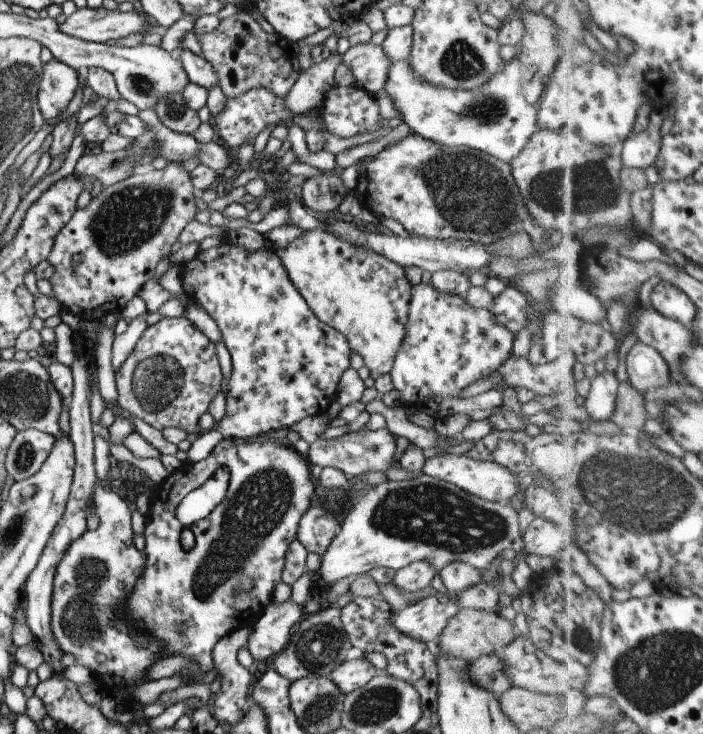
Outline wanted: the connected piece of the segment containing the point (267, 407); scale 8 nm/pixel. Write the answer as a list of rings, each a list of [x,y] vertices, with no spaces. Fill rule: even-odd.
[[[226,240],[218,244],[218,246],[214,246],[214,248],[198,251],[193,260],[181,265],[180,277],[184,294],[188,298],[191,298],[196,304],[200,304],[200,306],[216,320],[216,324],[218,324],[222,331],[223,343],[230,351],[232,359],[232,372],[228,380],[228,392],[226,394],[226,413],[222,420],[214,425],[214,428],[206,432],[201,432],[191,444],[187,452],[187,463],[191,464],[206,459],[221,439],[242,438],[242,440],[244,440],[244,438],[252,438],[252,436],[258,436],[259,434],[268,434],[268,432],[272,430],[288,429],[293,424],[296,424],[296,422],[300,422],[302,418],[306,418],[306,416],[314,417],[316,415],[328,413],[331,402],[339,395],[338,383],[340,382],[340,377],[346,372],[346,369],[350,367],[350,354],[352,354],[353,349],[351,348],[350,341],[344,336],[344,333],[336,332],[335,328],[321,321],[314,312],[312,312],[312,309],[306,304],[302,295],[294,288],[292,282],[290,282],[288,273],[284,270],[284,265],[273,251],[273,246],[266,244],[257,252],[246,252],[244,248],[240,248],[240,246],[229,243],[228,240]]]

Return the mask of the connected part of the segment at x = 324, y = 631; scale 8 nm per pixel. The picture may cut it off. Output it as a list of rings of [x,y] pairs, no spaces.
[[[336,604],[325,605],[318,614],[305,614],[290,635],[286,648],[273,657],[271,668],[292,683],[310,675],[330,676],[333,670],[346,661],[346,655],[353,647],[341,618],[342,610]]]

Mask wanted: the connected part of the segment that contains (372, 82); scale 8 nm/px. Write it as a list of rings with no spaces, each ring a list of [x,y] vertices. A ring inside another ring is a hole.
[[[371,43],[351,46],[342,54],[342,64],[353,72],[356,84],[373,95],[384,89],[392,66],[382,47]]]

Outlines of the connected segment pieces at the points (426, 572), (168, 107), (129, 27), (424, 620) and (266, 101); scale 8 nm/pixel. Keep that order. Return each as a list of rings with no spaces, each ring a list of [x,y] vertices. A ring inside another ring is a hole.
[[[418,560],[418,562],[412,562],[412,564],[397,570],[393,582],[398,590],[416,594],[422,588],[429,586],[436,574],[439,573],[436,572],[436,568],[432,564],[428,564],[426,560]]]
[[[182,93],[168,94],[164,96],[155,108],[160,122],[177,133],[193,135],[198,126],[200,126],[200,118],[196,110],[188,108]]]
[[[103,6],[97,9],[77,8],[59,25],[60,32],[86,40],[86,42],[105,43],[108,40],[119,40],[134,33],[147,33],[151,28],[145,12],[121,12],[106,10]]]
[[[436,592],[404,610],[393,612],[392,624],[396,624],[398,632],[428,644],[436,640],[446,624],[460,612],[456,597],[457,594]]]
[[[254,87],[236,98],[227,98],[222,114],[212,116],[211,123],[216,131],[216,139],[223,142],[226,148],[238,150],[242,144],[255,138],[268,126],[276,126],[280,122],[290,122],[294,114],[284,106],[284,97],[272,94],[268,88]]]

